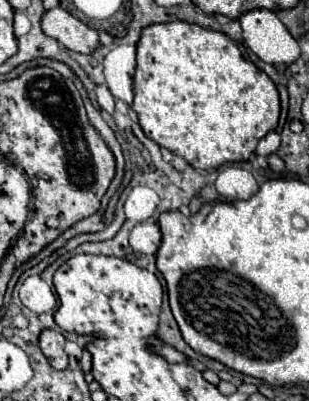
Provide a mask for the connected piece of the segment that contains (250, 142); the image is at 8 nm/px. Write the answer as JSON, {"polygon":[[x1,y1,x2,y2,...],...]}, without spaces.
{"polygon":[[175,20,147,26,137,42,137,70,133,80,133,110,139,116,145,136,169,148,193,168,211,170,227,162,245,162,255,152,259,140,275,130,279,122,279,94,271,78,247,60,227,34,197,24]]}

